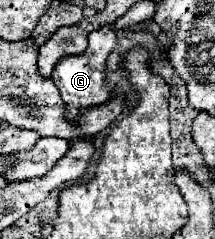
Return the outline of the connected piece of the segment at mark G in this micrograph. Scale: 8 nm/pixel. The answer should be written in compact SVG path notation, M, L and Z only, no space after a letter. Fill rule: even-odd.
M101 26L99 30L89 34L89 46L83 54L77 56L65 56L61 58L53 68L53 82L61 92L63 102L67 104L67 118L73 120L81 108L103 104L111 98L111 90L107 84L107 26Z

